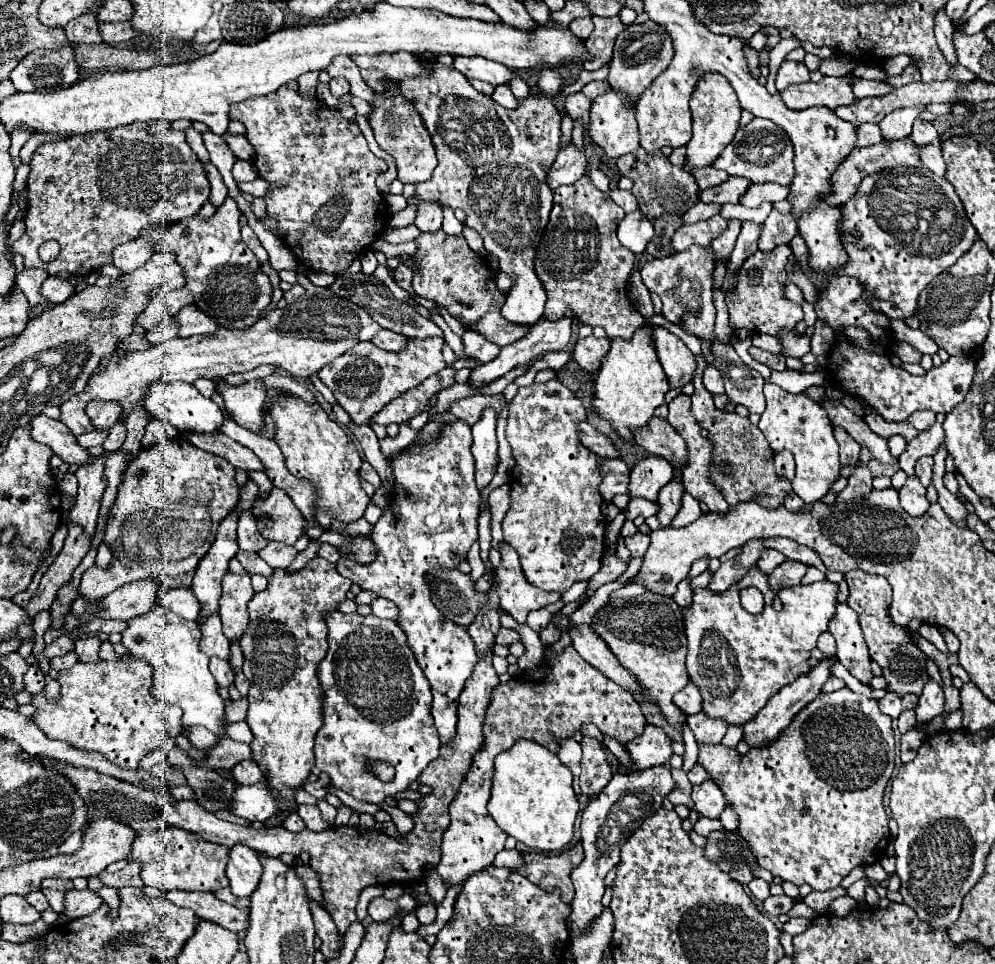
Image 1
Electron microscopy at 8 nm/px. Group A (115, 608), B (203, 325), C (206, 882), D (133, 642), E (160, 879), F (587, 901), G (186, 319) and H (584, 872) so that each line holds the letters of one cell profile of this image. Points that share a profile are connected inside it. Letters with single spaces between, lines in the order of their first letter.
A
B G
C E
D
F H

